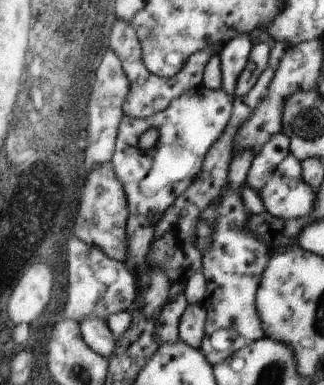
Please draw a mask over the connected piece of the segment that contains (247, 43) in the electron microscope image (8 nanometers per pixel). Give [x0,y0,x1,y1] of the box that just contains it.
[217,34,253,98]

